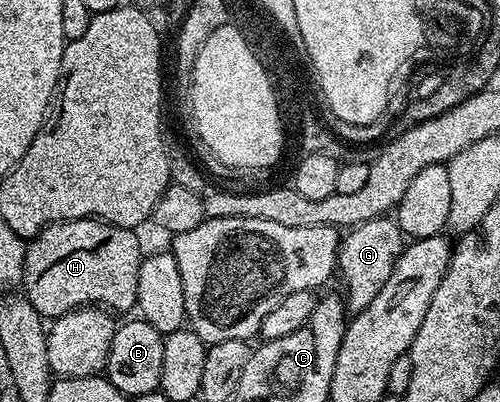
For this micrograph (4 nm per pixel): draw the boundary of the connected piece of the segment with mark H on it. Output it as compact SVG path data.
M94 218L51 222L27 243L24 252L23 297L45 320L93 304L109 311L136 310L138 268L142 251L135 229Z

